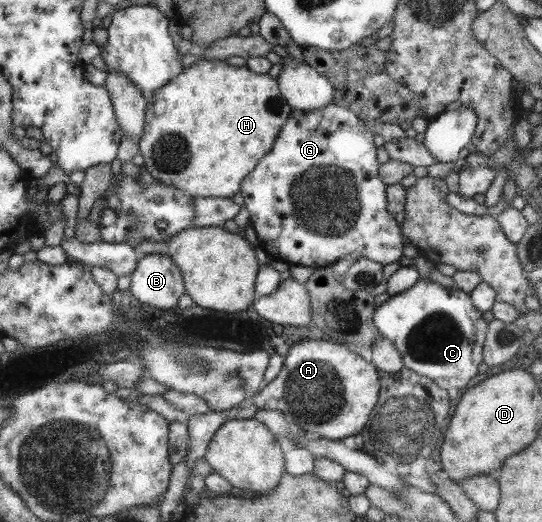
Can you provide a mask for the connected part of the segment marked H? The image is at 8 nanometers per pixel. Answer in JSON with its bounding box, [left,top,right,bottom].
[137,60,291,198]

